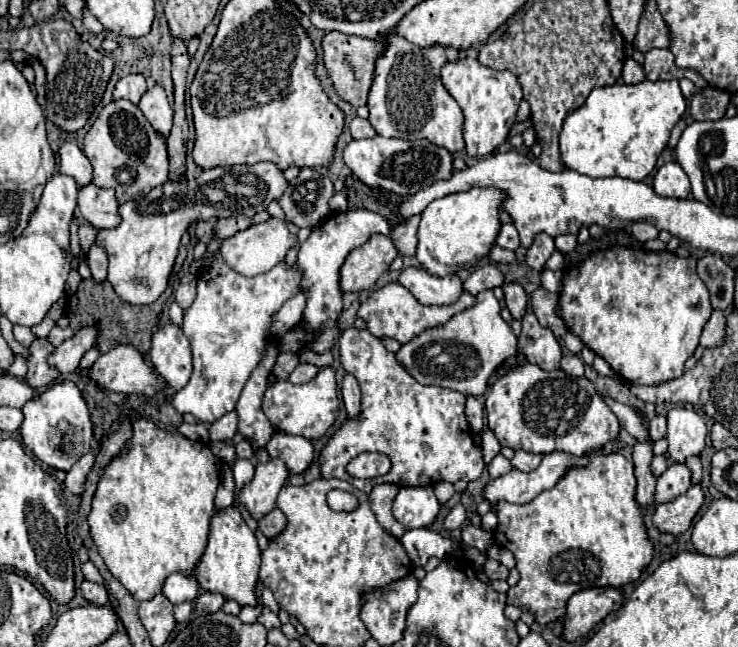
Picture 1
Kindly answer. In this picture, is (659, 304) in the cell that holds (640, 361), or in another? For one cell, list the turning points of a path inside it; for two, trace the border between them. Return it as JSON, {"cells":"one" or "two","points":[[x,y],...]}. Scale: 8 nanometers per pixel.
{"cells":"one","points":[[634,351]]}

